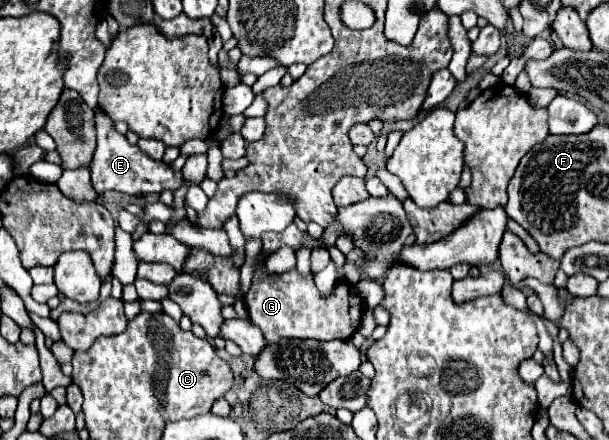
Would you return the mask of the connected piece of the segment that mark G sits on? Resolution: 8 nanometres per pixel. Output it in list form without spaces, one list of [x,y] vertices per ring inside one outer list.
[[[263,269],[257,271],[251,289],[247,291],[245,297],[245,305],[249,309],[251,315],[251,323],[255,323],[261,331],[263,337],[267,341],[279,341],[281,337],[287,339],[317,339],[317,341],[333,341],[333,339],[349,339],[361,321],[361,313],[363,313],[363,301],[359,299],[359,295],[355,291],[349,291],[347,283],[337,283],[335,291],[327,297],[321,299],[319,291],[313,283],[313,275],[309,277],[301,277],[295,269],[283,275],[265,275]]]

